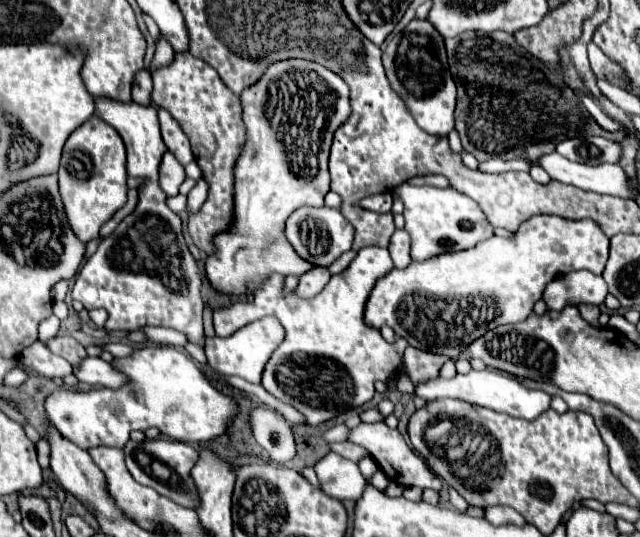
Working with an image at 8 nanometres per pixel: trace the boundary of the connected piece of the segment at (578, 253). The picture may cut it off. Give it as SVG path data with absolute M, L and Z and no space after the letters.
M535 215L527 219L511 239L491 237L465 251L441 253L421 263L413 261L405 269L391 269L385 277L377 279L367 299L365 323L373 329L381 329L383 325L387 325L417 349L457 359L457 355L467 349L467 343L471 343L485 331L491 331L497 325L527 319L535 301L543 295L545 285L559 273L587 269L595 275L601 275L607 263L607 251L609 237L603 235L599 225L591 219L565 221L553 215Z

